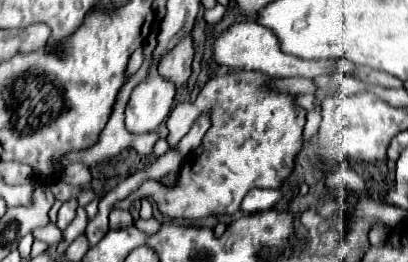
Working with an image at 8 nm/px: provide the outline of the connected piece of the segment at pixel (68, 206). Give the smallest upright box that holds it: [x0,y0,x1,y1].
[55,198,77,230]

